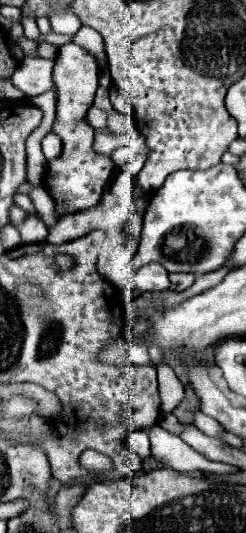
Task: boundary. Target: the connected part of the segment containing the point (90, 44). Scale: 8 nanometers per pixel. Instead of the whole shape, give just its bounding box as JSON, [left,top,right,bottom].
[72,26,110,86]

